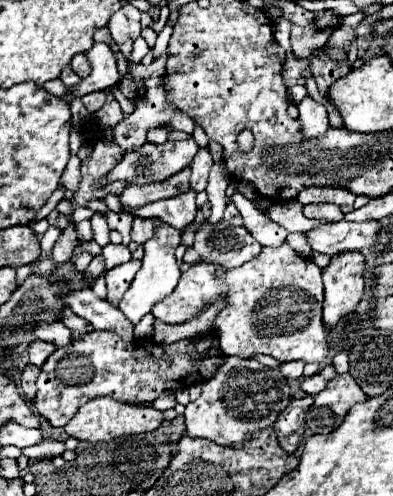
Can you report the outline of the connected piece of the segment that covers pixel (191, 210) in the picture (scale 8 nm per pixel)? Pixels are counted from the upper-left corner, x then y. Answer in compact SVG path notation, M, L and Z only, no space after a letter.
M183 192L179 196L167 198L167 200L157 200L151 204L145 204L143 208L133 210L135 216L159 216L163 222L171 224L177 230L183 230L187 224L195 220L197 214L197 204L195 204L197 192Z

